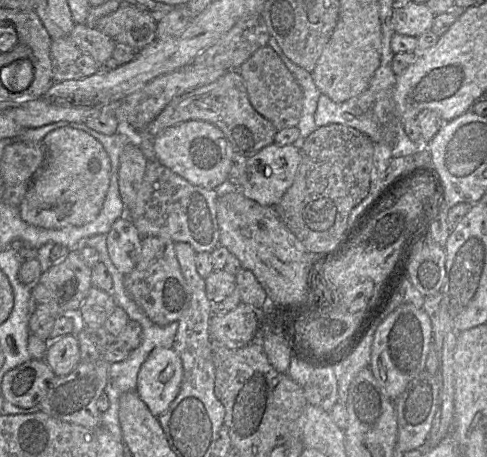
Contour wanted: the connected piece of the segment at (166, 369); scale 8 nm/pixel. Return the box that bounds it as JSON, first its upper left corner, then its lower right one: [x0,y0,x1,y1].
[136,347,183,415]

